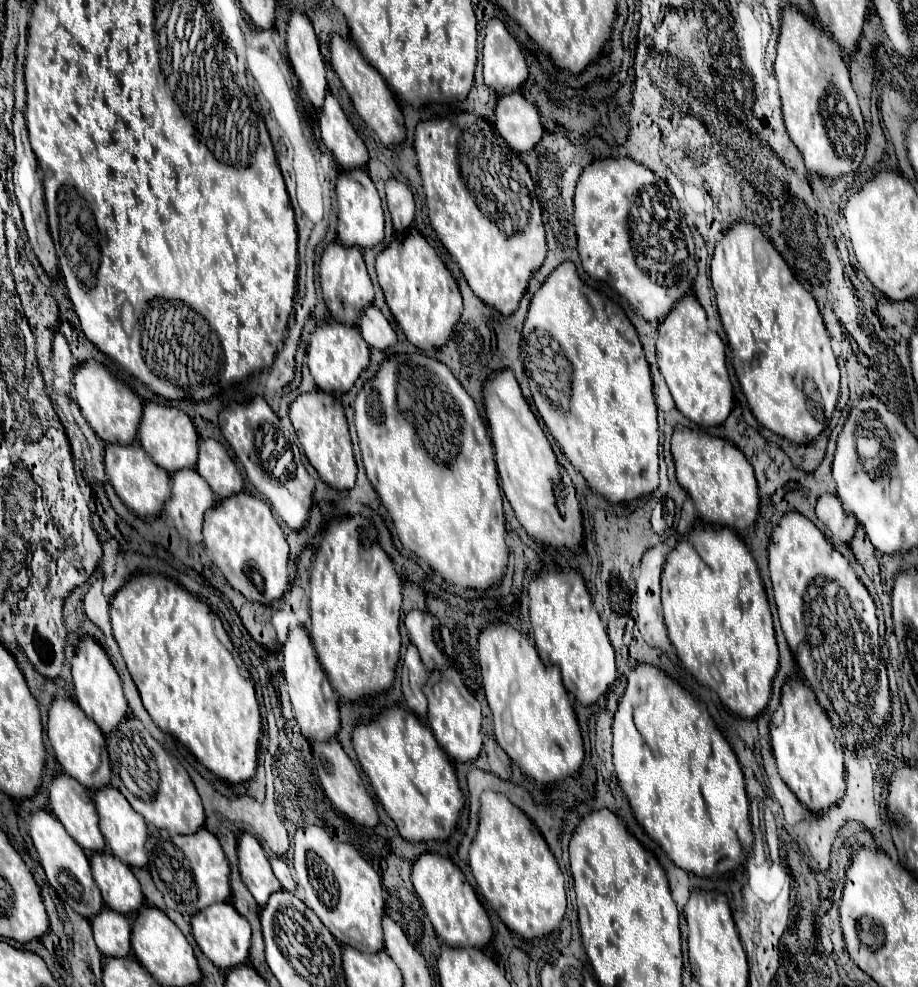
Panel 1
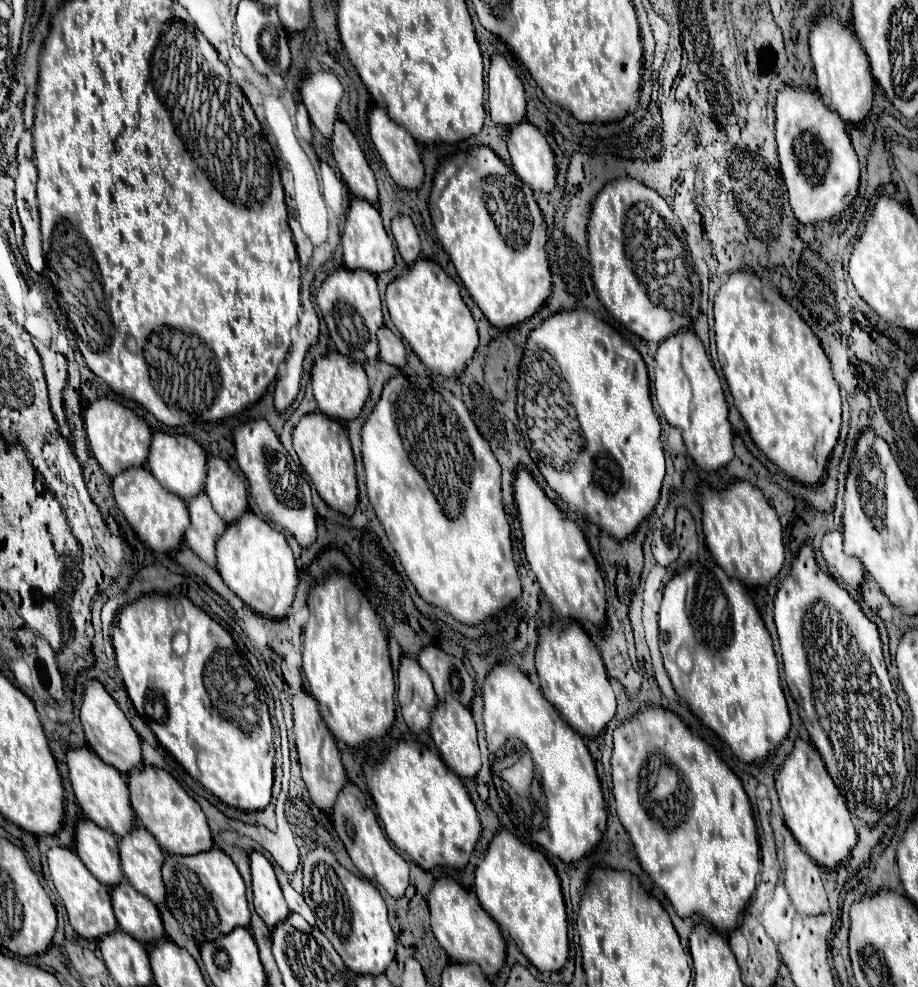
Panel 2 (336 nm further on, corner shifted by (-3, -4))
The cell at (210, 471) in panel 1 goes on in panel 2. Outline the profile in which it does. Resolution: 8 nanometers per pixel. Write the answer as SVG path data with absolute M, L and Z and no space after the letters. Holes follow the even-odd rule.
M209 458L205 494L211 498L215 512L227 522L235 522L247 510L247 488L243 480L221 458Z

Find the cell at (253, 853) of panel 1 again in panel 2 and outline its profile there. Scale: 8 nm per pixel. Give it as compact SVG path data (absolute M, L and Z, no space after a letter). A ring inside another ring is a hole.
M251 852L251 874L253 874L253 904L261 920L275 928L281 920L287 920L289 910L283 898L281 886L275 878L271 862L261 852Z

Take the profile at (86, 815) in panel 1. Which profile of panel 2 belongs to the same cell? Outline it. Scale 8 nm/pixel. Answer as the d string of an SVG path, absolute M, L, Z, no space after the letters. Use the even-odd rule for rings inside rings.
M81 820L77 824L75 842L77 856L101 884L113 886L123 880L117 838L111 832L99 828L91 820Z

